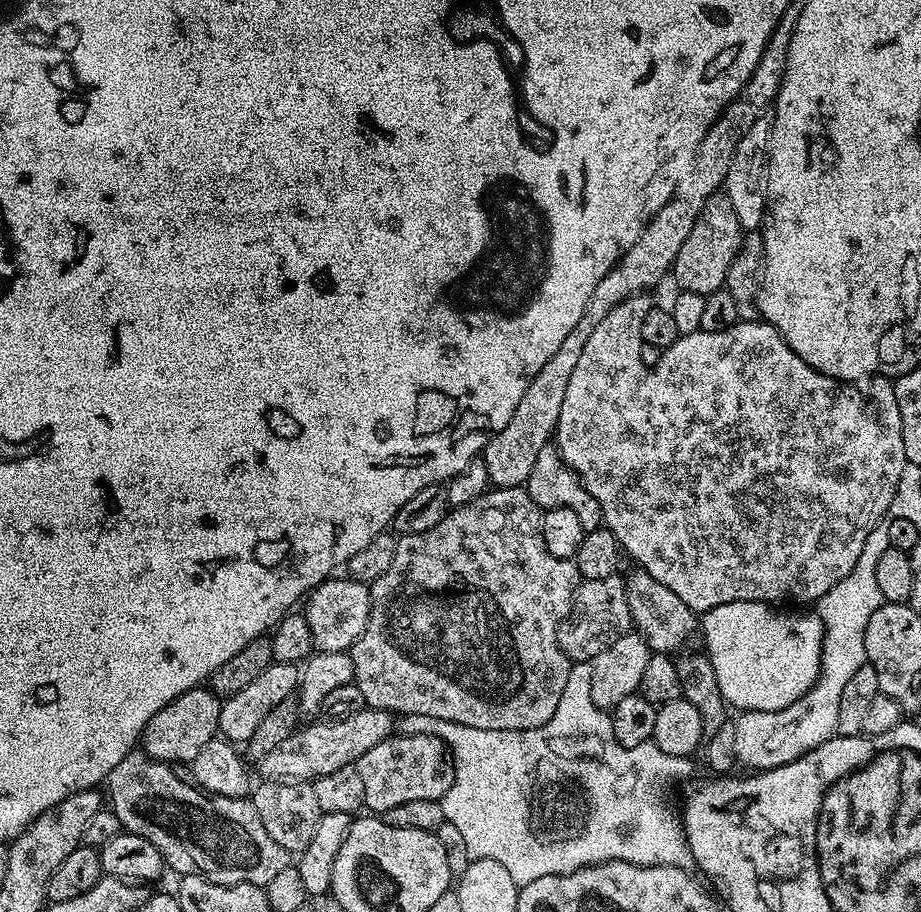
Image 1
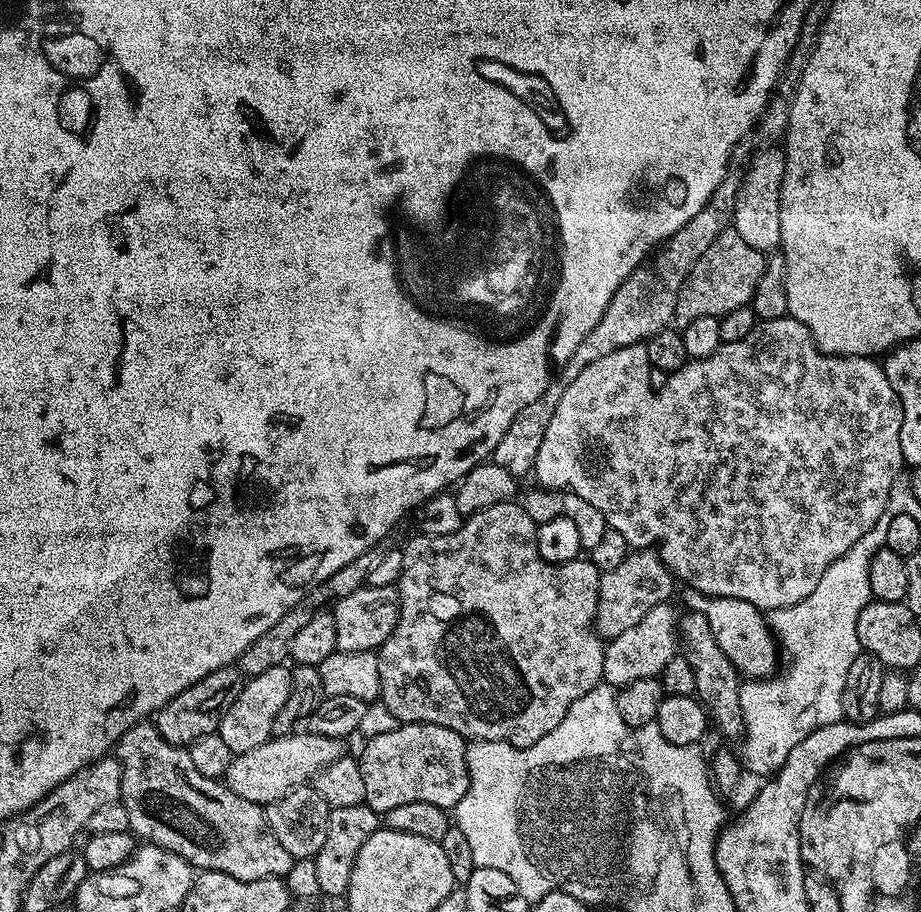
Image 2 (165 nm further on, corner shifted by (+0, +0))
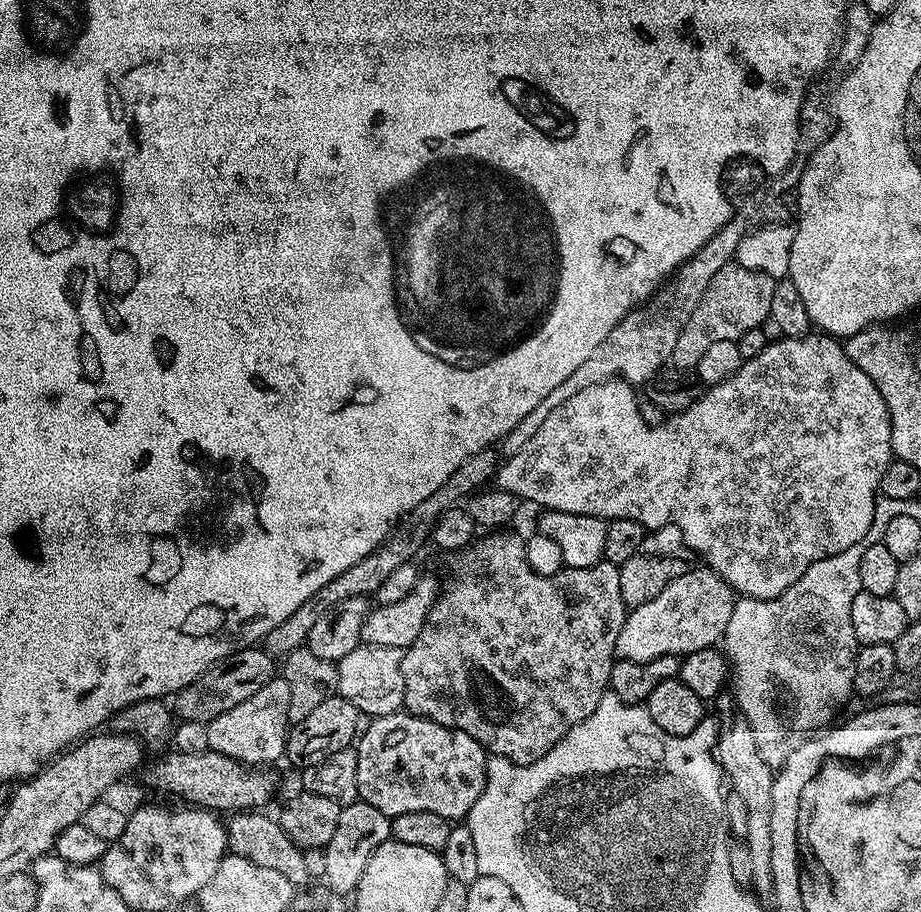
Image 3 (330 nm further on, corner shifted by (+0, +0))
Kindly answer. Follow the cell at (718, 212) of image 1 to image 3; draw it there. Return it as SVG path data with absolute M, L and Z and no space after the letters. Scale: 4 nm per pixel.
M735 262L722 266L722 270L710 278L710 286L706 286L702 302L694 306L690 322L682 326L682 334L678 334L671 363L681 370L695 369L702 354L706 354L706 349L714 346L714 342L737 341L742 338L742 334L746 334L746 330L761 327L768 320L776 282L770 274L746 270L746 266Z

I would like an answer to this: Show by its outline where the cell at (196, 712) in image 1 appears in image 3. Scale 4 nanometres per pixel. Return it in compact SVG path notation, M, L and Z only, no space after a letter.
M263 647L243 648L241 652L235 652L225 660L219 660L197 680L190 682L190 686L175 693L175 715L180 720L202 722L208 725L214 718L218 718L218 714L226 714L226 710L239 706L241 702L246 702L246 698L250 698L250 694L258 694L258 690L262 690L262 686L266 686L266 682L277 679L277 676L277 661L270 654L266 654Z

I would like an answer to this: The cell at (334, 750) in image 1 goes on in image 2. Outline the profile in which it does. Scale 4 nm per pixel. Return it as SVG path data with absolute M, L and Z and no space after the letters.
M297 730L289 736L273 736L262 746L233 755L226 773L228 789L246 802L261 806L273 804L278 798L286 798L294 788L307 785L326 766L338 762L346 755L344 740L326 738L307 730Z

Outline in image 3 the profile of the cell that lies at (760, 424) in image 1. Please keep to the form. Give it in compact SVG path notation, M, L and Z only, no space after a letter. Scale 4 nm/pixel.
M827 334L780 336L779 338L773 339L762 350L762 354L756 354L754 358L743 361L739 370L730 378L726 378L721 384L711 385L703 394L697 395L696 401L694 401L686 411L669 415L667 419L659 424L650 425L645 422L641 401L636 401L636 392L637 389L629 384L627 380L617 378L614 380L604 380L601 384L595 384L594 386L588 386L586 390L580 390L578 394L574 394L574 398L566 398L566 402L562 402L562 406L558 410L554 410L550 414L550 418L546 418L546 422L542 422L542 430L538 430L538 434L534 434L534 438L530 438L530 442L526 442L526 446L522 446L522 450L511 453L511 455L507 457L508 461L506 461L505 464L503 461L503 463L497 467L494 477L495 487L514 494L522 502L533 500L534 503L541 504L539 506L541 509L551 510L553 512L586 514L587 516L596 516L599 520L605 522L617 520L618 518L630 518L634 522L641 524L646 530L661 528L663 524L678 526L678 530L682 530L682 538L686 542L686 546L691 548L707 567L720 575L724 581L732 587L733 593L750 599L778 598L786 590L790 590L790 586L797 584L802 578L802 574L806 574L806 570L810 570L810 566L814 566L814 562L818 562L822 558L830 558L834 554L842 554L842 550L846 550L846 546L859 544L867 537L870 526L872 525L872 519L874 518L874 510L876 509L876 501L880 490L880 479L894 459L892 450L892 427L890 426L888 407L882 398L882 394L878 394L878 386L874 386L874 382L870 382L870 378L866 378L866 374L862 374L862 370L858 370L858 366L854 366L854 362L850 362L850 358L844 352L843 343L841 343L839 339Z

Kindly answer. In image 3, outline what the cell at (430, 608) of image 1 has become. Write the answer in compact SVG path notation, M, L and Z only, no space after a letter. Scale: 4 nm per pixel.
M492 530L472 541L467 548L455 553L452 564L452 580L443 585L430 614L426 618L426 626L422 626L422 634L414 638L414 642L403 649L400 665L402 666L402 682L404 683L404 708L414 716L438 722L447 728L462 730L462 734L470 734L489 753L504 756L515 764L533 764L538 762L561 738L578 722L590 718L602 702L604 693L609 691L608 679L610 670L616 660L616 643L618 633L622 630L622 622L629 614L622 598L622 582L617 565L607 562L595 564L592 568L570 568L553 576L534 574L530 570L530 562L526 562L525 537L515 536L512 530Z

